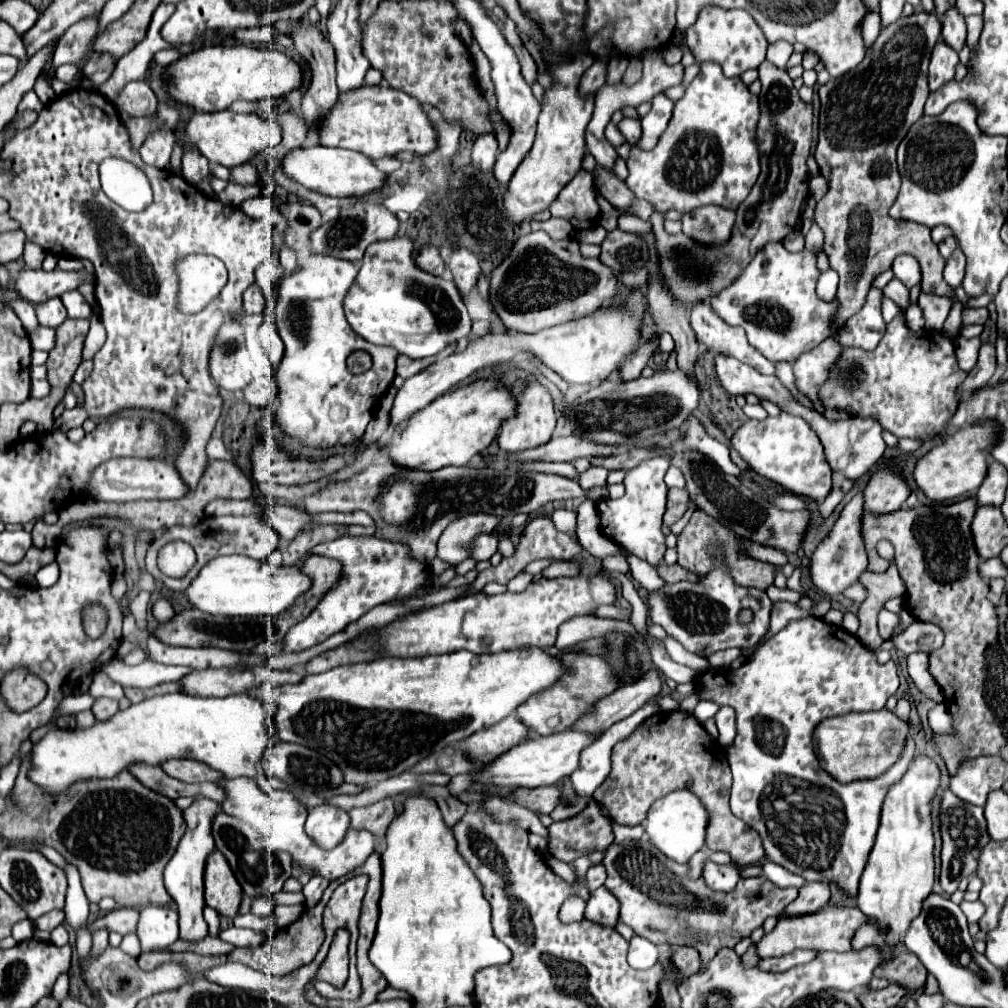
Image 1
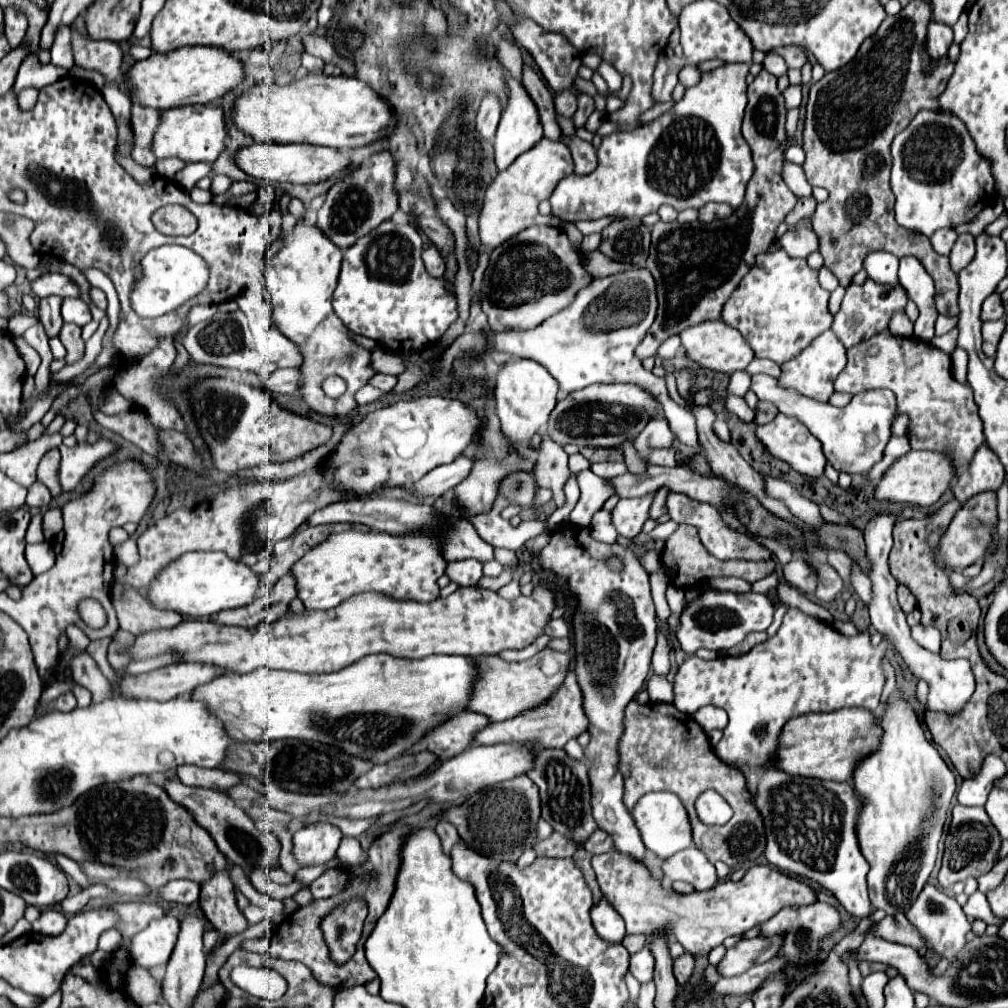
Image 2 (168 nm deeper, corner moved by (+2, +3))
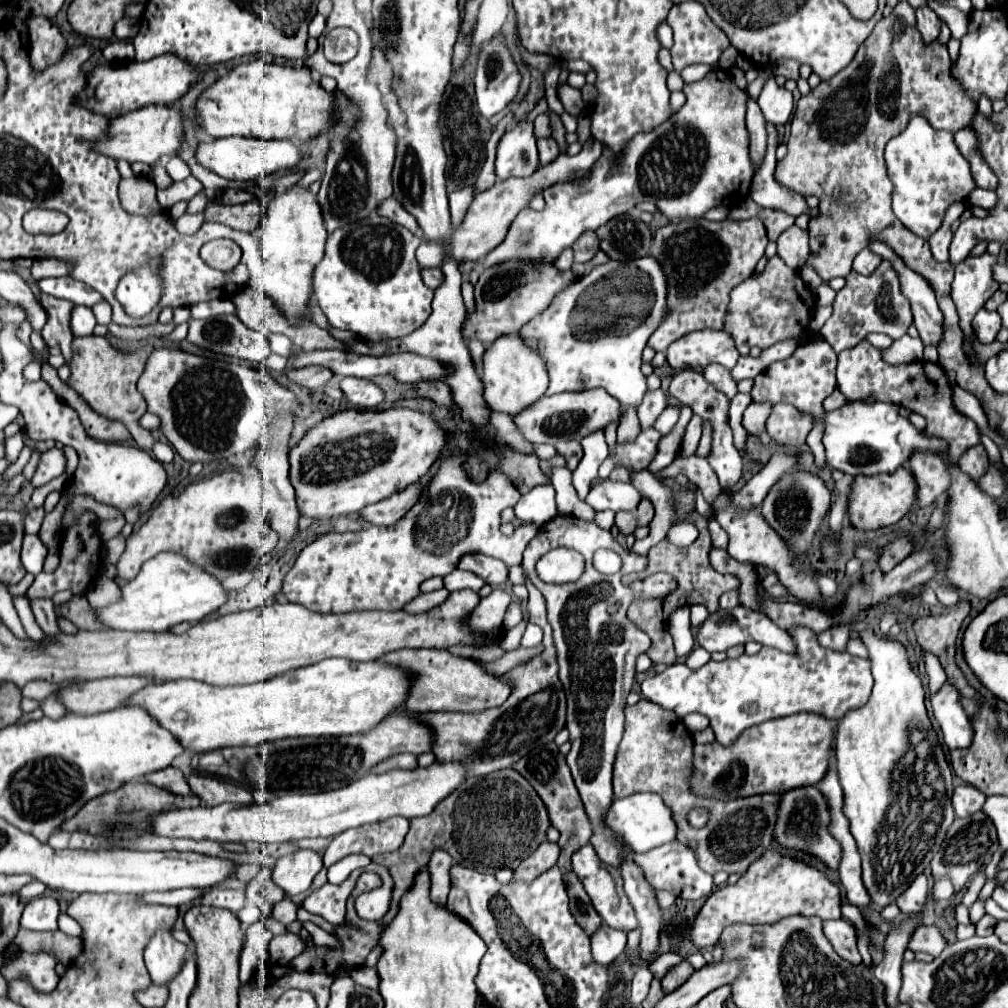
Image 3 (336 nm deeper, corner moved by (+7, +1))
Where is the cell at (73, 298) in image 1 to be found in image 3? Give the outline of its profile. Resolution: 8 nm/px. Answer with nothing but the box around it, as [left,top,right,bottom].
[71,307,95,337]

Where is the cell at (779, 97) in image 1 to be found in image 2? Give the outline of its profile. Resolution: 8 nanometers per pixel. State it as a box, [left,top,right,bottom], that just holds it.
[636,73,798,359]

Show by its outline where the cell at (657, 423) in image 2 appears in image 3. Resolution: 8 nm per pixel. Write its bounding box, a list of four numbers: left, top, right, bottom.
[637,389,667,429]

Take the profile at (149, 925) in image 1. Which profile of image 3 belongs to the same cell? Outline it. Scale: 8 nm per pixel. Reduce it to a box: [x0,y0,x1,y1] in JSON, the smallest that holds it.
[145,929,187,985]

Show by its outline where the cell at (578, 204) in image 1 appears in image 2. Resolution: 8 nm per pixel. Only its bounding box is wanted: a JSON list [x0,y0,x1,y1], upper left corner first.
[552,63,754,221]

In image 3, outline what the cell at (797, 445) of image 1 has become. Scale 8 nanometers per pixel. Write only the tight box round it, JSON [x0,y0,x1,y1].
[767,403,811,447]

